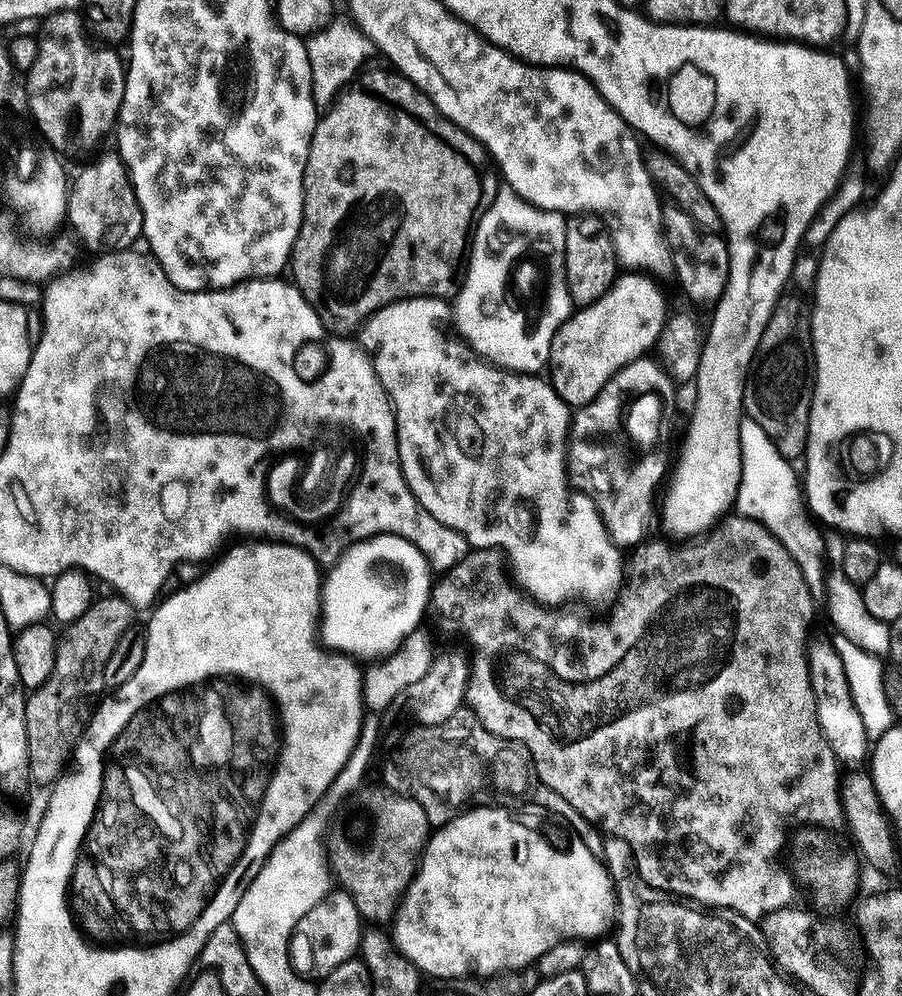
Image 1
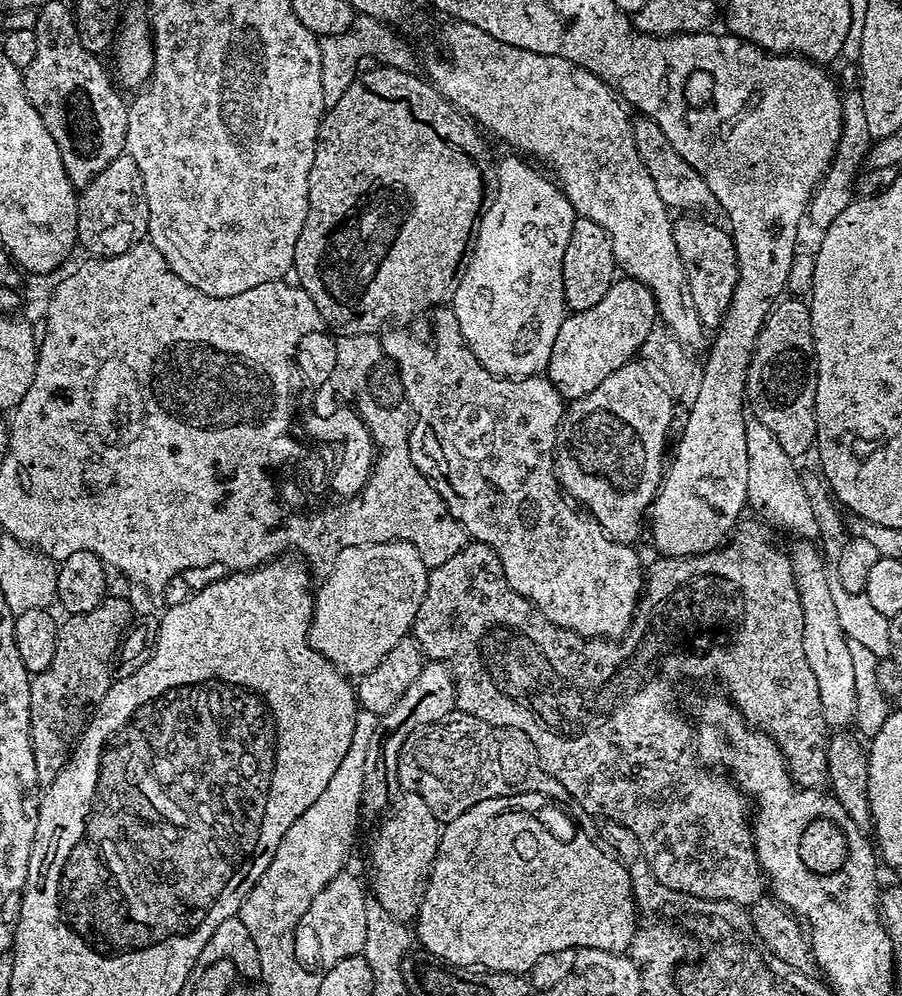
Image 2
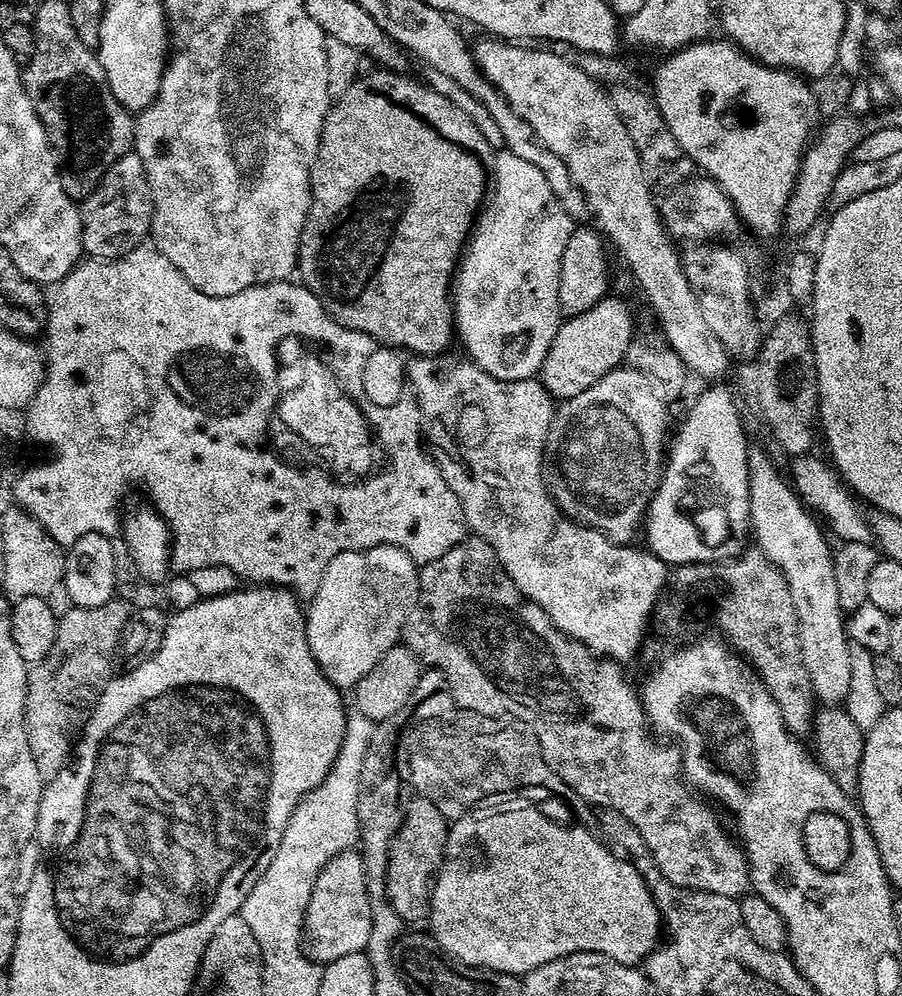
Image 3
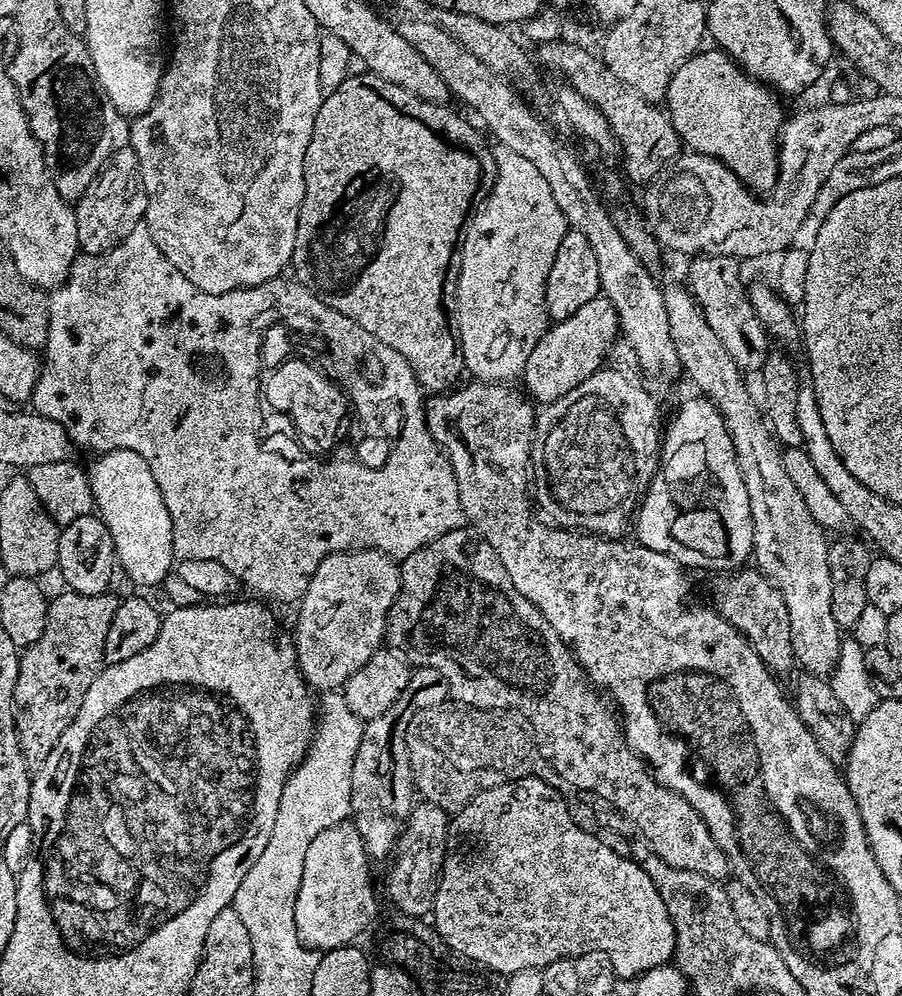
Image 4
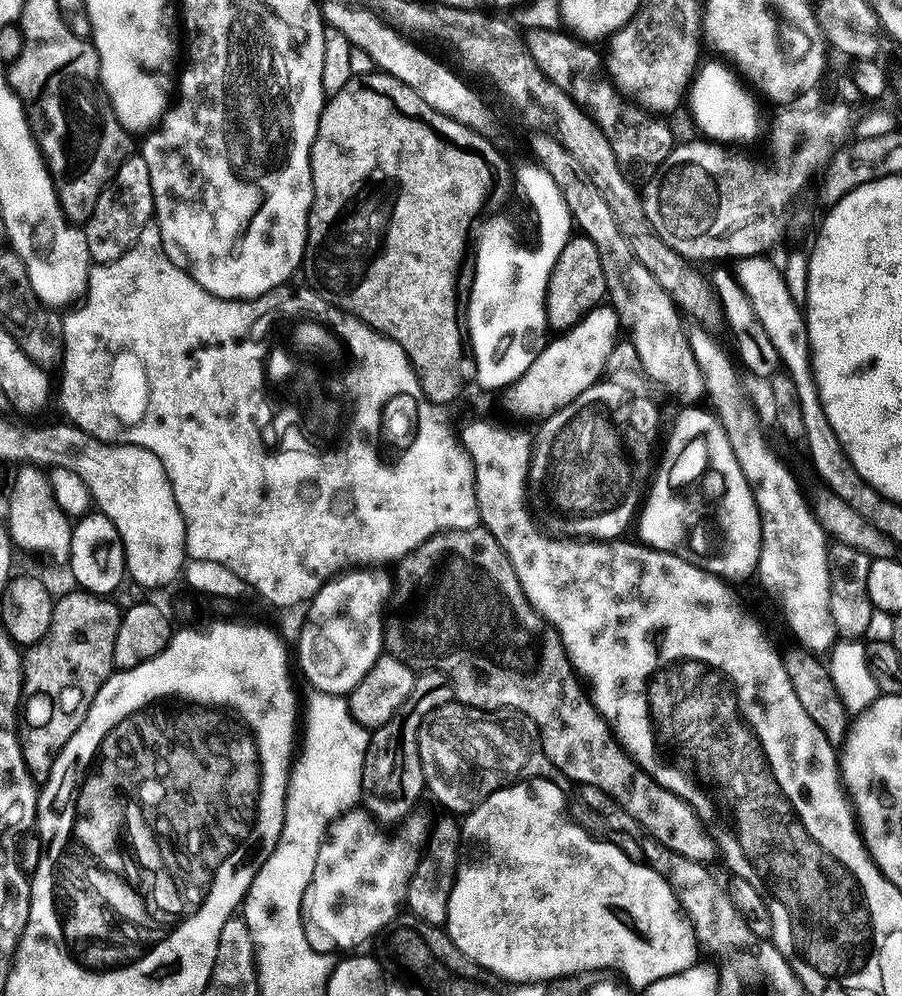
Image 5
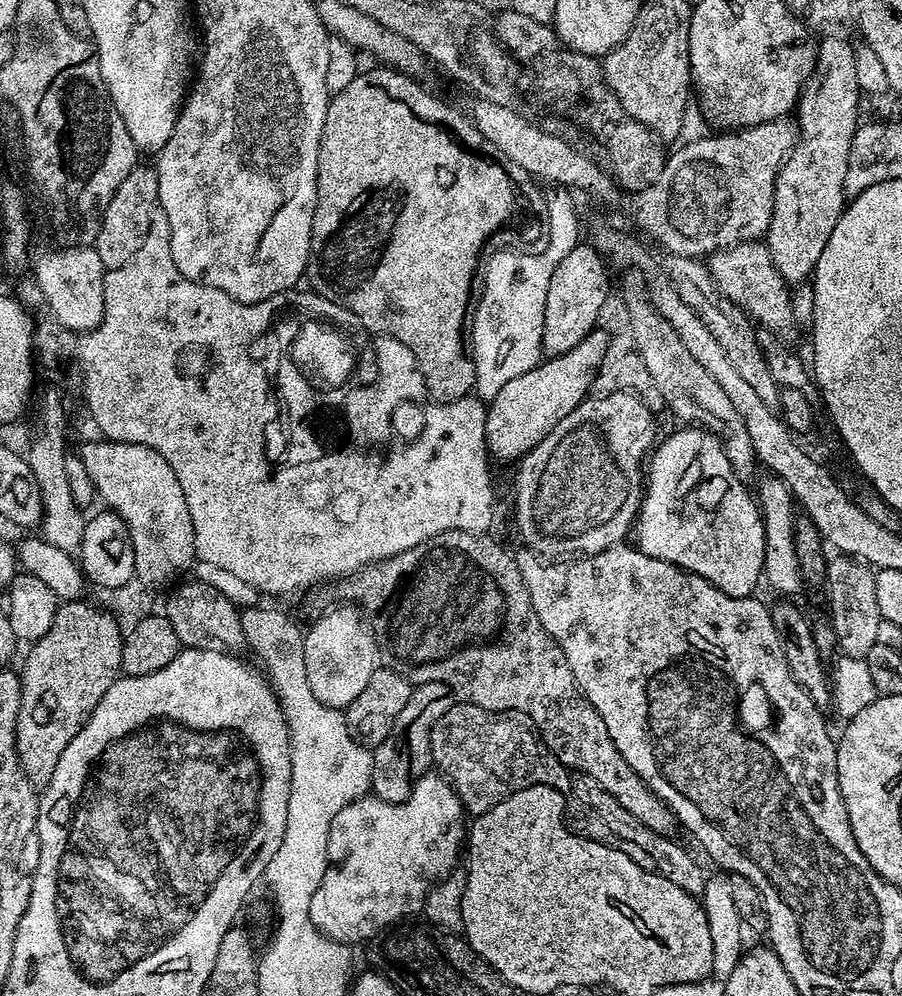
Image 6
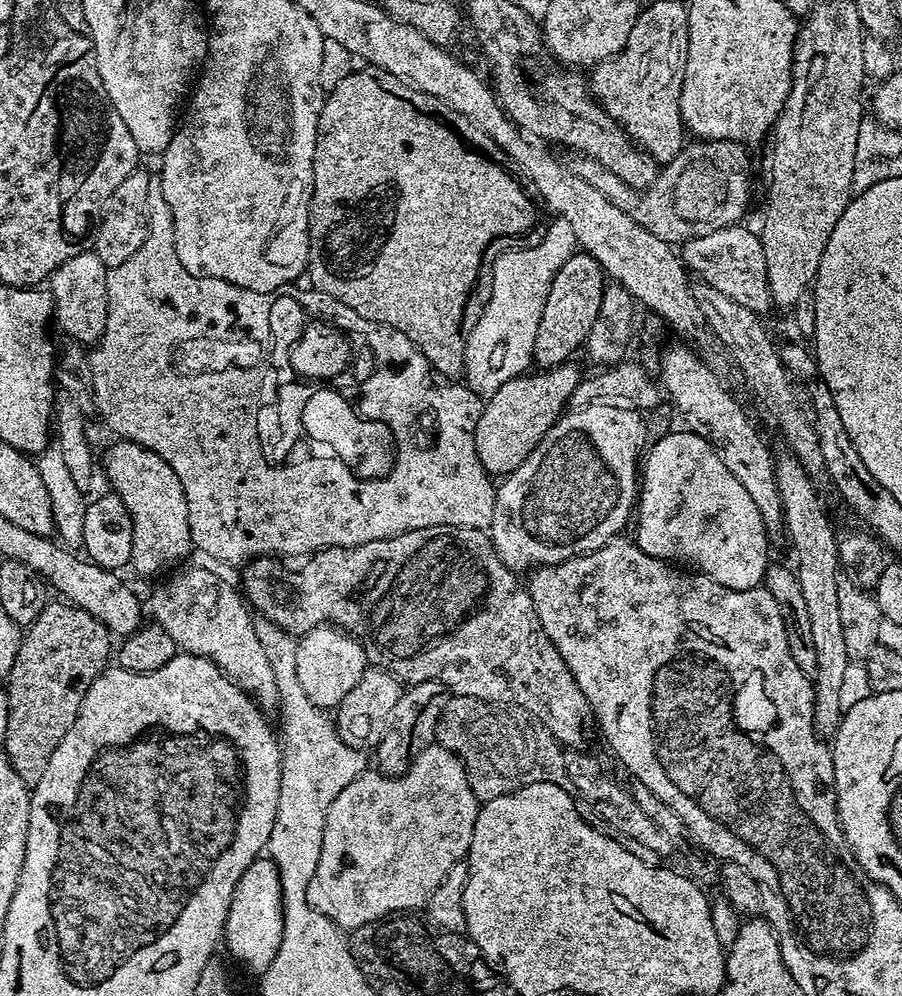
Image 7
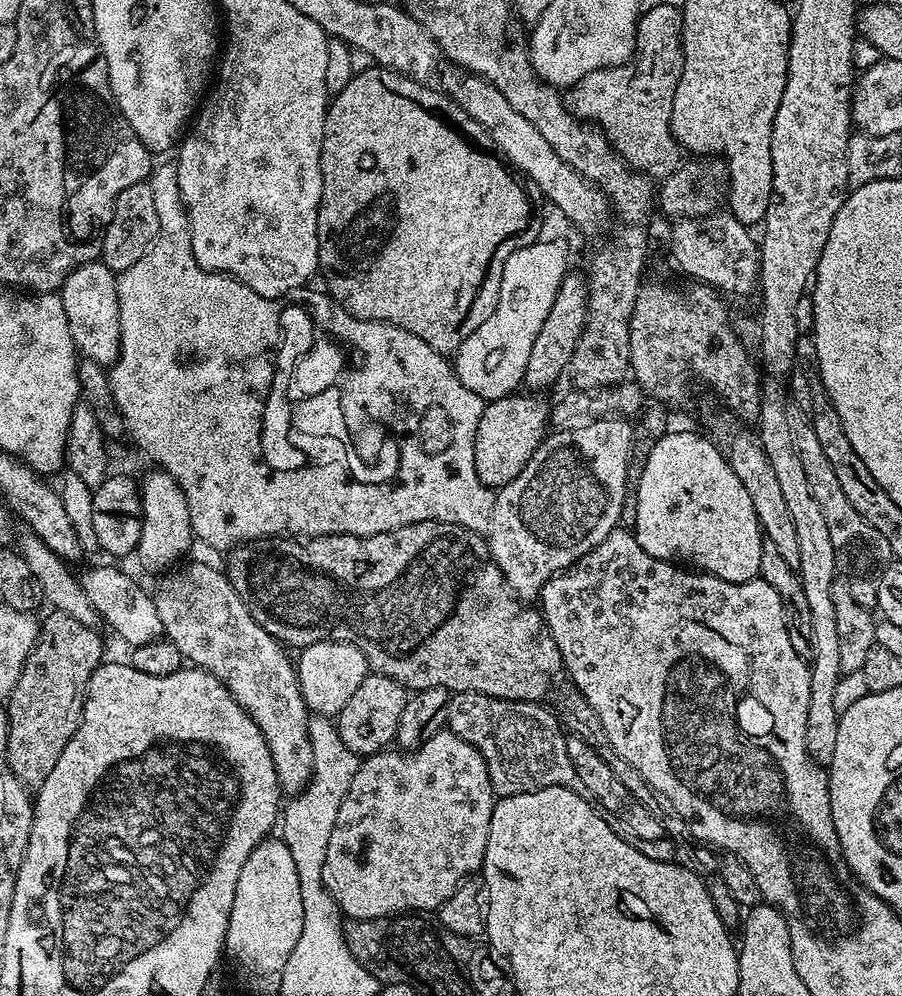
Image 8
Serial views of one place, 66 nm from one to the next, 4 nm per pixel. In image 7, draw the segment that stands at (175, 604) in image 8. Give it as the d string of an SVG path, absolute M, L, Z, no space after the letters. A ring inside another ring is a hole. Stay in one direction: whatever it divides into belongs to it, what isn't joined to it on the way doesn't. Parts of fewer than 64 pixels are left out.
M183 568L173 571L173 576L165 584L153 590L151 619L174 638L181 653L201 656L217 664L229 680L239 684L261 705L275 705L278 693L274 670L270 668L262 642L254 632L254 616L241 593L237 589L236 593L222 577L215 576L208 568Z

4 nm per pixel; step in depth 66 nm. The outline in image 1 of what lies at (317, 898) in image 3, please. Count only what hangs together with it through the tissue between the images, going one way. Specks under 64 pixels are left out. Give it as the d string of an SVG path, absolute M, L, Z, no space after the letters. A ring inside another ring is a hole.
M333 890L302 918L302 922L298 922L290 945L292 966L305 978L322 978L330 974L334 966L357 955L361 933L362 917L358 906L354 906L354 898L347 890Z

